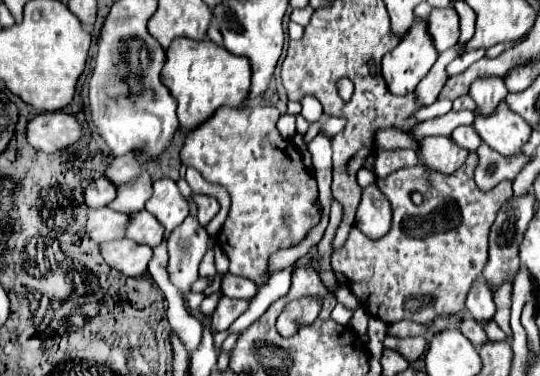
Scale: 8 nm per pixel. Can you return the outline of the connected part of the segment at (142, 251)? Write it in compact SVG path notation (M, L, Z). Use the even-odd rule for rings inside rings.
M124 238L100 244L100 254L110 268L124 276L140 276L152 258L152 248Z

